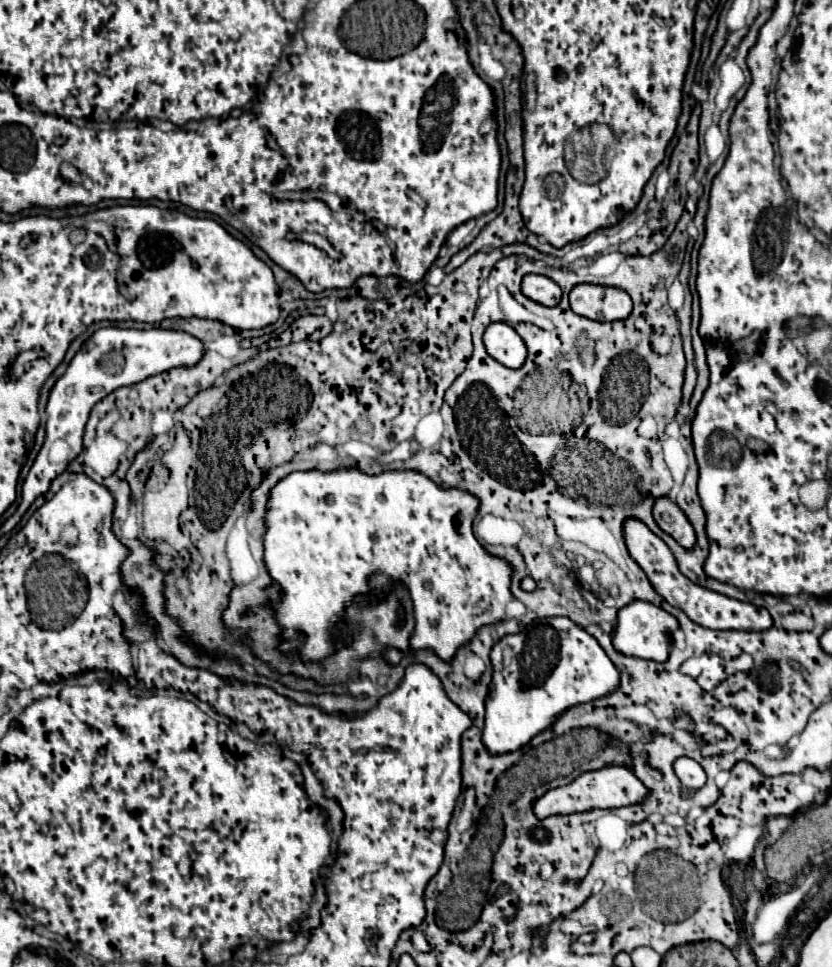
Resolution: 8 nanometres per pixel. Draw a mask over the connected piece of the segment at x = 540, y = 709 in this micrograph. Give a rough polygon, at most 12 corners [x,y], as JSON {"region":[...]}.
{"region":[[565,616],[491,650],[483,744],[513,752],[619,686]]}

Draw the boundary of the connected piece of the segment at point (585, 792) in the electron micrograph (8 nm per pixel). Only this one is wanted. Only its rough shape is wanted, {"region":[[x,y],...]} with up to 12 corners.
{"region":[[605,766],[549,790],[535,816],[637,804],[647,788],[627,766]]}

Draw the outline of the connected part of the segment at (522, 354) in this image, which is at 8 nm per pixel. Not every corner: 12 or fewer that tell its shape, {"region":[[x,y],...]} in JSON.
{"region":[[505,322],[483,334],[487,354],[507,368],[523,366],[527,348]]}

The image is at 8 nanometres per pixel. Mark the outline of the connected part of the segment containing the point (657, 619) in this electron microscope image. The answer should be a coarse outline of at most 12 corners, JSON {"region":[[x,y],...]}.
{"region":[[633,600],[619,610],[613,646],[665,662],[679,622]]}

